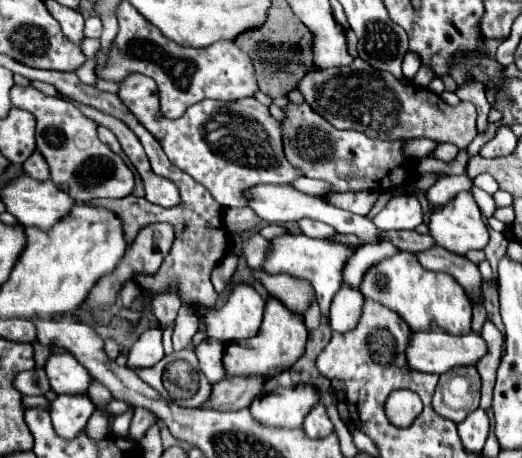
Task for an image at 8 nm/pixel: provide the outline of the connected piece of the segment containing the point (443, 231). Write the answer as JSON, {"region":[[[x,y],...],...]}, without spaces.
{"region":[[[461,191],[449,203],[433,209],[433,213],[429,217],[429,233],[433,235],[433,239],[437,241],[439,247],[445,247],[447,251],[457,253],[457,255],[465,255],[471,249],[485,249],[485,245],[489,241],[481,211],[469,191]]]}

